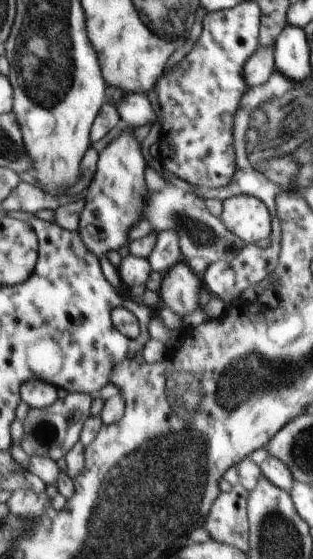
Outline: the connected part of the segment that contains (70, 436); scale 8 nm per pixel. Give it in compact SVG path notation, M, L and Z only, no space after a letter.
M68 393L46 409L32 408L23 420L24 437L20 444L30 456L41 456L58 462L77 445L84 422L92 416L93 397L86 393Z

